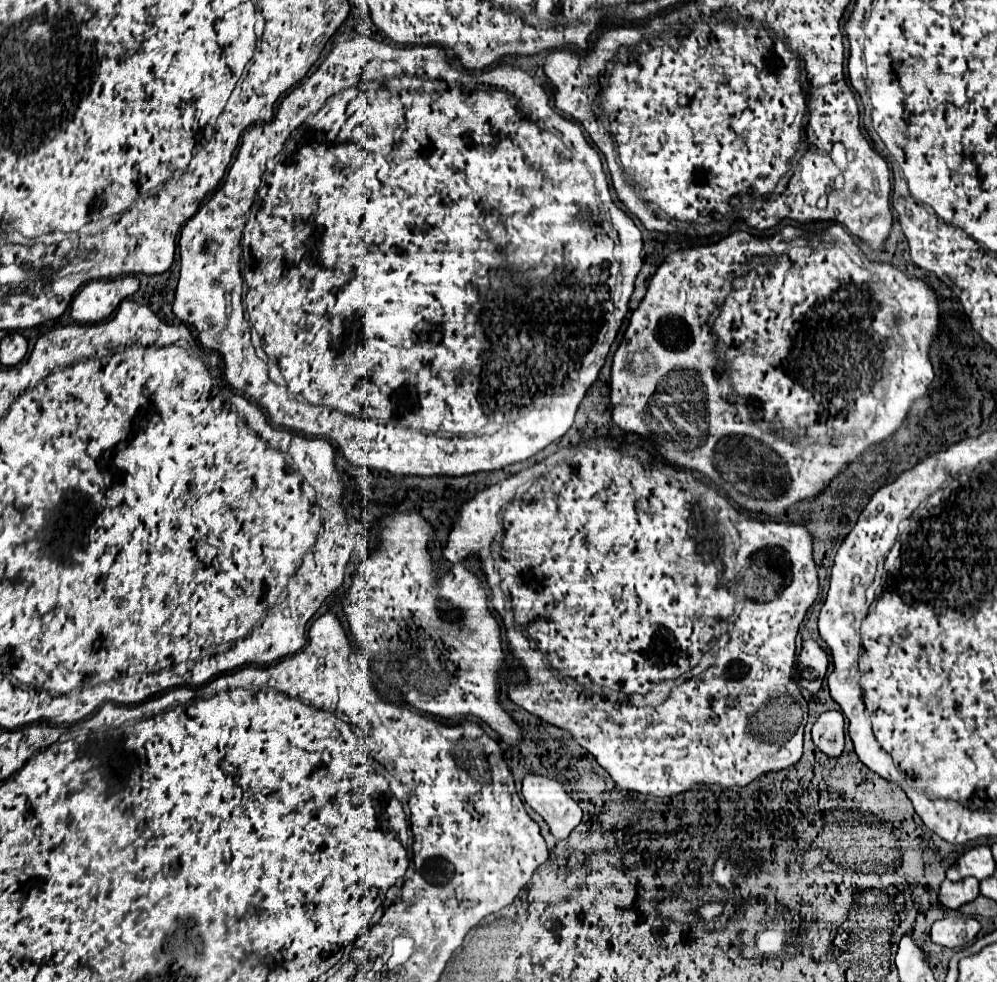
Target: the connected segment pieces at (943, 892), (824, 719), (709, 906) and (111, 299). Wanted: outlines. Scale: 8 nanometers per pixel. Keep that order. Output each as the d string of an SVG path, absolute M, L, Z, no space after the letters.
M968 877L966 881L956 881L956 883L944 879L938 893L938 901L946 909L958 909L960 905L974 901L978 895L980 895L978 881L974 881L974 877Z
M840 711L822 713L812 727L812 741L828 757L844 753L844 717Z
M706 903L706 905L700 907L698 913L700 913L702 919L706 919L706 921L714 921L714 919L718 919L720 913L722 913L722 903Z
M134 275L90 281L76 293L70 305L70 315L78 323L98 323L108 319L126 297L138 291L138 287L140 281Z

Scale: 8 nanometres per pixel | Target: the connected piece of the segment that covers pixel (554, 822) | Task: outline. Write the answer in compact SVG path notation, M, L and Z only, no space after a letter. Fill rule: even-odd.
M526 775L522 781L524 801L542 815L554 837L568 837L582 821L582 809L564 791L562 783L544 775Z

